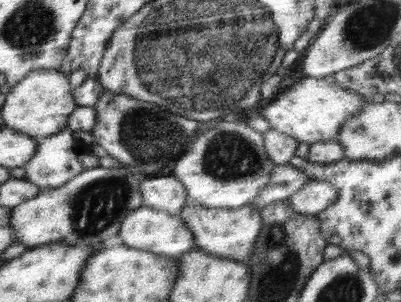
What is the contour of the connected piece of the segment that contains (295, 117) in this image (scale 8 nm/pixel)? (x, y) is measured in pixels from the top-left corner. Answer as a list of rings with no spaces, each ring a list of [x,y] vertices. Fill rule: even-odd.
[[[332,75],[301,79],[288,91],[279,94],[267,108],[263,108],[262,115],[271,123],[271,129],[295,137],[299,142],[311,143],[336,140],[341,126],[353,114],[361,112],[367,104],[377,104],[385,101],[384,93],[361,95],[353,93],[339,85],[335,85]]]

